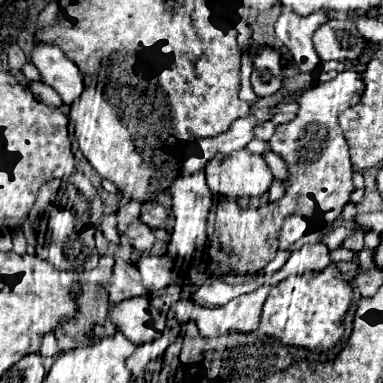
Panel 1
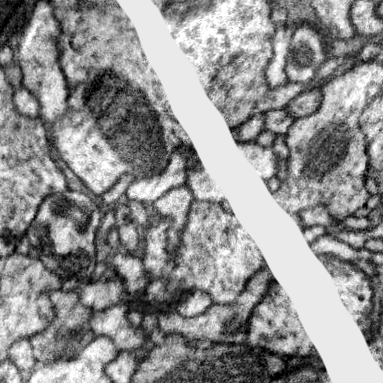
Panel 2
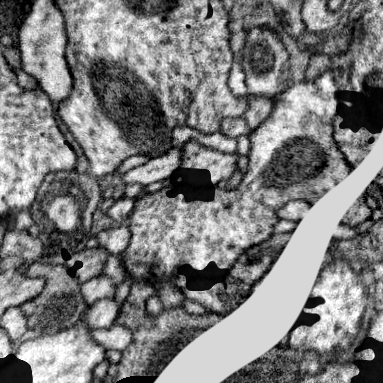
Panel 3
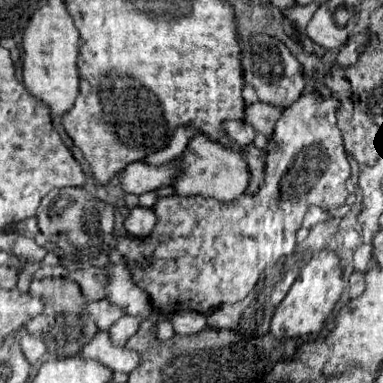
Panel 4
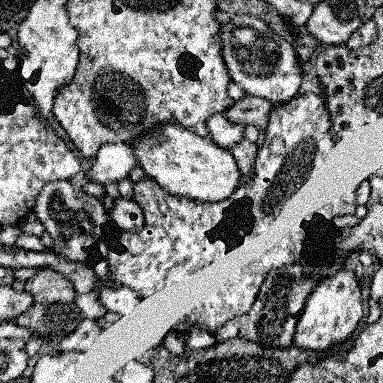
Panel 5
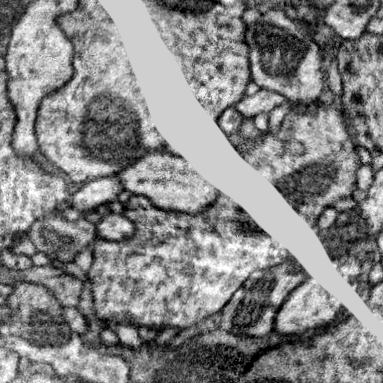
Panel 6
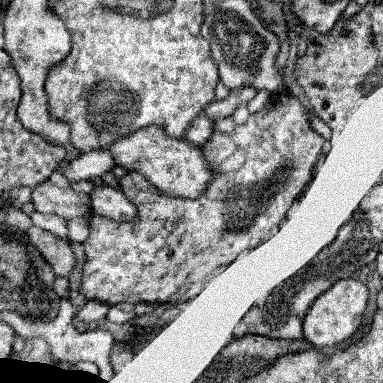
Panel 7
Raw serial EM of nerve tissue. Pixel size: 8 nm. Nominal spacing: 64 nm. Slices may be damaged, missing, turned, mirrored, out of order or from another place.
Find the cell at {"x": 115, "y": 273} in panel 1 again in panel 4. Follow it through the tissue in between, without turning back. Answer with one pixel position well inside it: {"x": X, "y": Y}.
{"x": 91, "y": 281}

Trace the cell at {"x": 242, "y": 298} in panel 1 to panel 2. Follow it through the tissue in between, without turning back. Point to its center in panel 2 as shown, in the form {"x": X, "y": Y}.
{"x": 227, "y": 324}

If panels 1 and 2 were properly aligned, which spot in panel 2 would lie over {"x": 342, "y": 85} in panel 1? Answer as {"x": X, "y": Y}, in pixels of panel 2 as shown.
{"x": 374, "y": 71}

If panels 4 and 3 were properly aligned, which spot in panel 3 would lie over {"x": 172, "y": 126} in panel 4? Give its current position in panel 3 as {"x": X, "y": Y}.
{"x": 168, "y": 128}

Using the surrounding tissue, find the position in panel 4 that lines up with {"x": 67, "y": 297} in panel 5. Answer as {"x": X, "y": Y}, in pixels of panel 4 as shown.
{"x": 71, "y": 303}

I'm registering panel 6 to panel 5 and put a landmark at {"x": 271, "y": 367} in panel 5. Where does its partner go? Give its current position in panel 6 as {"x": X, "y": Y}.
{"x": 241, "y": 358}

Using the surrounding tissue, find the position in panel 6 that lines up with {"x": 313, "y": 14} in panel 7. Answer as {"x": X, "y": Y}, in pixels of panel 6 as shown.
{"x": 344, "y": 21}

